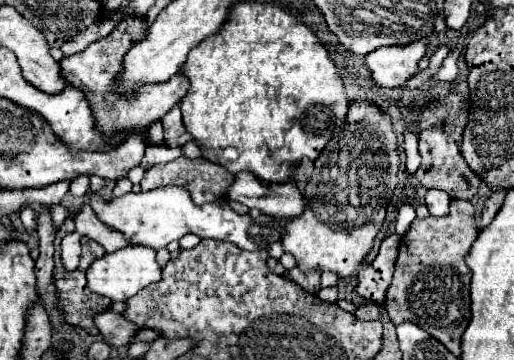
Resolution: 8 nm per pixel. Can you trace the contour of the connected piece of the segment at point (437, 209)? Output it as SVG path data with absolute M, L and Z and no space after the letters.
M429 189L427 191L427 197L425 197L425 205L429 207L429 213L433 217L443 217L449 213L449 203L451 203L451 197L443 191L437 191L437 189Z

